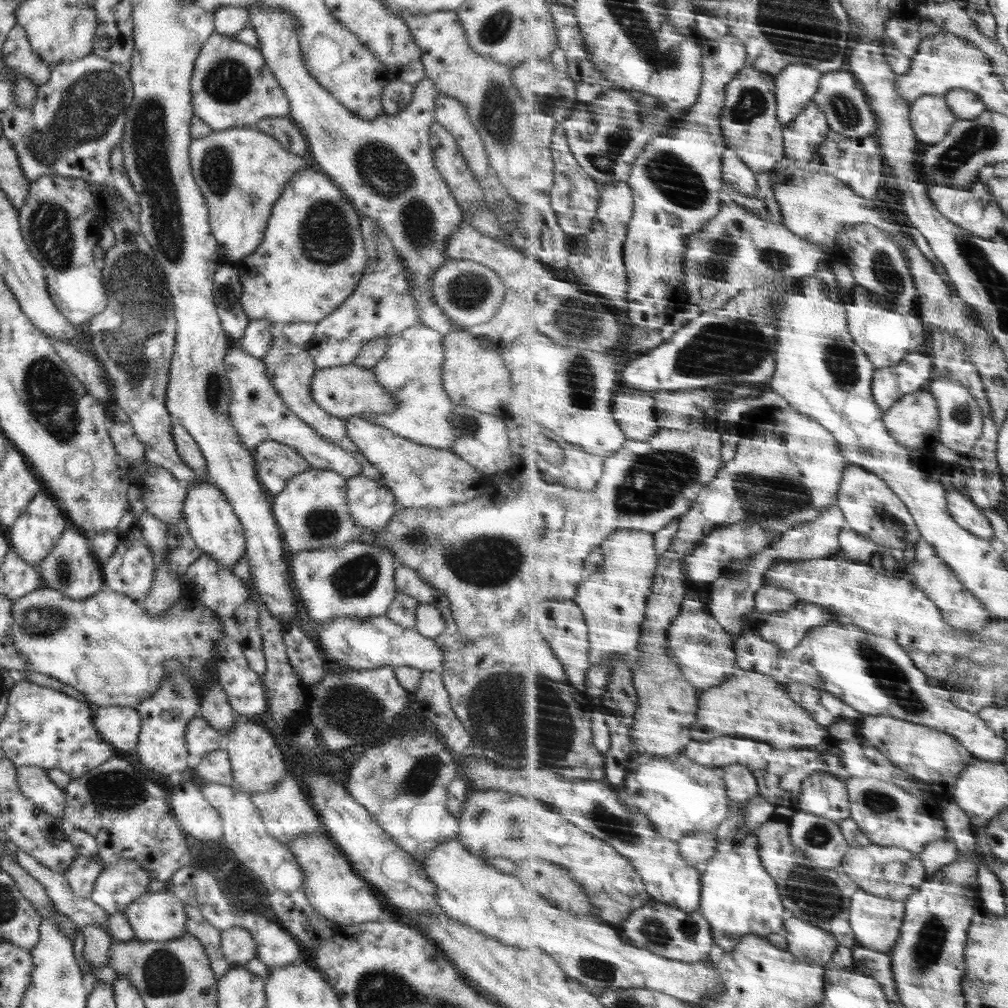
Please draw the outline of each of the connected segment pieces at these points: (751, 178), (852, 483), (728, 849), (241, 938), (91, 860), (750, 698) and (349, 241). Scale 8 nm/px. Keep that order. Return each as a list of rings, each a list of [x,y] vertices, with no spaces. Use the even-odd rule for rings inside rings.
[[[728,149],[724,155],[723,180],[730,186],[748,194],[757,194],[760,190],[759,176],[739,157],[734,149]]]
[[[852,465],[847,468],[840,489],[838,506],[847,516],[849,528],[880,544],[900,550],[906,550],[908,546],[915,546],[917,550],[917,544],[923,538],[915,516],[899,493],[887,483],[887,480],[863,466]]]
[[[743,764],[726,766],[724,772],[722,776],[727,782],[731,798],[731,816],[718,829],[720,850],[719,854],[707,863],[700,911],[711,921],[717,944],[728,953],[734,952],[745,936],[770,936],[782,932],[787,923],[784,918],[787,906],[784,905],[779,884],[772,874],[768,873],[763,858],[760,857],[760,840],[756,830],[749,830],[747,836],[742,838],[738,836],[747,823],[747,804],[761,794],[760,780],[751,767]]]
[[[240,927],[221,932],[221,949],[230,965],[246,965],[252,958],[257,958],[257,946],[252,935]]]
[[[76,854],[72,865],[64,873],[72,893],[75,893],[76,897],[89,898],[103,868],[104,865],[98,854],[90,854],[90,857],[80,857]]]
[[[741,669],[726,683],[699,695],[699,720],[693,736],[700,742],[710,742],[722,736],[744,736],[775,745],[780,749],[817,747],[830,738],[831,729],[798,704],[787,691],[787,683],[780,682],[762,672]]]
[[[307,168],[295,172],[286,183],[279,199],[273,204],[270,216],[268,217],[267,227],[264,231],[263,241],[254,252],[246,255],[243,260],[240,261],[240,266],[237,268],[239,284],[241,284],[239,303],[242,305],[246,316],[250,320],[260,320],[264,318],[279,325],[281,323],[305,323],[308,321],[319,323],[327,314],[334,312],[344,300],[352,294],[352,291],[359,283],[360,277],[364,274],[366,263],[369,261],[366,249],[364,248],[363,236],[361,235],[360,219],[360,212],[355,209],[353,204],[345,197],[345,194],[326,175]]]

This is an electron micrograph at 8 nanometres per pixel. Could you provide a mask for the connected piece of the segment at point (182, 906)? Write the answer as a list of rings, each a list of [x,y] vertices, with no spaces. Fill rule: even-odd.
[[[161,891],[132,901],[124,915],[136,939],[166,942],[186,934],[189,906],[178,897]]]

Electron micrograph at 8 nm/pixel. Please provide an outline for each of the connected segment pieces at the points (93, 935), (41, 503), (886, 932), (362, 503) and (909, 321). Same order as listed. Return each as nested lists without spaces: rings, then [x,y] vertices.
[[[88,925],[81,928],[84,935],[83,958],[91,966],[108,965],[108,953],[113,942],[112,936],[100,925]]]
[[[42,486],[34,499],[28,503],[28,507],[20,513],[20,516],[6,532],[6,537],[9,539],[12,550],[19,558],[30,566],[38,566],[54,548],[57,540],[60,540],[67,523],[68,520],[65,514],[60,511],[60,506],[56,505],[56,501],[50,497],[50,493]]]
[[[860,890],[855,896],[851,907],[851,925],[855,929],[860,944],[892,954],[903,936],[903,926],[906,924],[908,916],[907,902],[886,900],[886,898],[874,896],[866,890]]]
[[[361,474],[346,479],[346,486],[346,504],[352,520],[367,535],[383,531],[397,505],[391,490]]]
[[[858,286],[855,299],[846,305],[851,333],[856,342],[871,356],[877,369],[890,368],[903,363],[911,352],[922,350],[926,340],[926,326],[919,314],[905,315],[894,308],[880,304],[866,287]]]

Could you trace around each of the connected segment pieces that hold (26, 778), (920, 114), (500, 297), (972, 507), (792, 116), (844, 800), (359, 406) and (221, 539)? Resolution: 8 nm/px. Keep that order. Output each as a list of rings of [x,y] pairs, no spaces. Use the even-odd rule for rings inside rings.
[[[19,766],[16,770],[20,792],[44,812],[53,817],[62,816],[66,804],[65,791],[49,779],[45,769],[36,766]]]
[[[928,94],[911,108],[911,121],[925,146],[946,140],[959,119],[947,101],[947,95]]]
[[[448,258],[432,275],[431,281],[435,303],[459,328],[489,321],[503,303],[508,291],[503,280],[494,270],[471,260]]]
[[[951,490],[947,494],[948,501],[951,502],[952,516],[971,533],[991,540],[995,535],[995,527],[985,510],[975,504],[975,501],[971,500],[967,492]]]
[[[792,65],[776,76],[779,117],[785,126],[794,123],[813,101],[824,73],[808,65]]]
[[[815,772],[804,781],[798,809],[834,820],[840,824],[852,816],[851,793],[847,779],[832,773]]]
[[[354,363],[333,368],[318,368],[314,374],[314,380],[310,383],[310,391],[312,391],[312,399],[316,401],[316,405],[336,418],[362,416],[363,412],[384,414],[398,408],[398,399],[394,399],[390,391],[376,381],[374,370]]]
[[[208,483],[192,485],[187,488],[187,492],[183,518],[190,536],[200,550],[217,560],[222,567],[228,567],[232,571],[236,561],[247,551],[242,523],[234,514],[221,490],[214,485]]]

